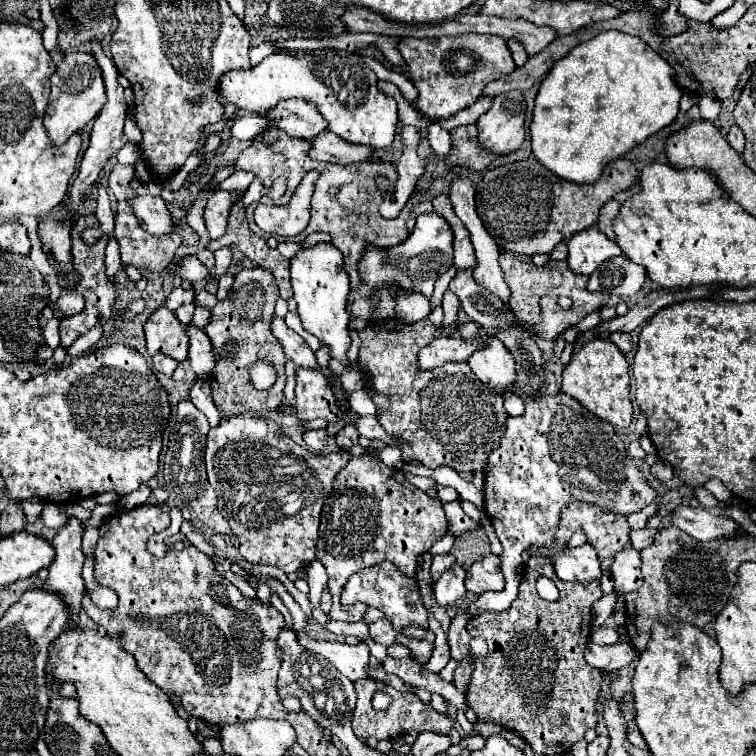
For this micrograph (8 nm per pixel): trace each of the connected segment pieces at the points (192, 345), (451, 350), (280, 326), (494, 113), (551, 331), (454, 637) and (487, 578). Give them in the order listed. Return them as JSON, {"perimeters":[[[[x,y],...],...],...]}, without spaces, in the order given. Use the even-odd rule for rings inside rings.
{"perimeters":[[[[187,325],[189,331],[189,363],[197,377],[207,377],[215,369],[215,357],[213,357],[213,345],[209,337],[191,325]]],[[[441,337],[431,341],[419,353],[419,367],[433,369],[447,361],[467,361],[483,345],[479,341],[465,341],[459,337]]],[[[275,317],[275,319],[273,319],[273,335],[281,341],[287,359],[295,361],[299,367],[305,367],[305,369],[317,369],[321,375],[327,377],[329,385],[333,385],[333,375],[331,375],[331,371],[329,371],[329,369],[323,369],[323,367],[317,363],[313,351],[311,351],[309,345],[303,341],[303,337],[299,337],[293,329],[289,329],[281,317]]],[[[519,91],[501,93],[477,123],[483,149],[509,155],[525,141],[525,99]]],[[[501,253],[499,265],[503,269],[505,283],[511,289],[511,303],[509,303],[511,311],[515,313],[517,319],[529,321],[531,325],[535,325],[535,329],[541,329],[541,339],[547,339],[547,341],[555,341],[555,337],[557,337],[557,333],[561,333],[561,329],[577,325],[585,315],[589,315],[595,309],[605,307],[605,303],[609,301],[607,293],[589,293],[585,289],[589,277],[573,273],[569,269],[567,261],[549,261],[547,265],[537,267],[535,263],[523,261],[517,255]],[[561,295],[567,295],[573,299],[573,307],[569,311],[563,311],[557,305],[557,297],[561,297]]],[[[459,609],[457,615],[451,619],[449,625],[449,633],[447,633],[447,643],[451,647],[451,659],[455,661],[463,661],[469,655],[469,633],[465,629],[469,621],[469,613]]],[[[485,555],[475,561],[465,577],[465,587],[469,593],[485,593],[485,591],[501,591],[505,585],[501,573],[501,559],[497,555]]]]}

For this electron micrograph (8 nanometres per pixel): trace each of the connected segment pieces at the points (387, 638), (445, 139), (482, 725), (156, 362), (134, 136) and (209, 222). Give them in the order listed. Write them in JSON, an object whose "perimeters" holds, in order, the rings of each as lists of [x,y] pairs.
{"perimeters":[[[[383,617],[383,619],[377,619],[375,623],[369,625],[369,635],[371,635],[373,641],[377,641],[377,643],[389,647],[389,645],[395,643],[395,635],[397,635],[397,631],[389,625],[389,619]]],[[[437,123],[429,125],[429,143],[433,147],[433,153],[437,157],[447,157],[451,149],[451,137],[445,129],[441,129]]],[[[478,720],[474,724],[473,729],[475,731],[475,734],[480,735],[487,739],[487,737],[490,737],[495,733],[500,733],[503,727],[490,721]]],[[[161,353],[153,355],[153,367],[155,367],[159,373],[173,375],[173,371],[175,371],[175,367],[177,367],[177,365],[179,365],[179,363],[177,363],[175,359],[171,359],[169,355],[161,355]]],[[[131,115],[125,117],[125,135],[129,137],[129,141],[133,141],[133,143],[141,143],[141,131],[137,129],[137,125],[135,125],[135,121],[133,121]]],[[[217,191],[207,199],[205,205],[205,227],[209,233],[209,239],[219,239],[225,233],[225,225],[227,225],[227,217],[231,207],[239,201],[237,193],[229,193],[229,191]]]]}

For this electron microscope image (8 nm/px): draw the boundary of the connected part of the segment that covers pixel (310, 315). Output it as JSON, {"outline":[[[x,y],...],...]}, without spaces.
{"outline":[[[317,243],[313,247],[301,247],[299,253],[291,259],[291,287],[293,297],[297,301],[297,311],[303,327],[313,333],[321,345],[329,345],[331,355],[339,359],[343,365],[347,363],[347,349],[351,345],[351,337],[347,333],[349,313],[347,313],[347,297],[349,297],[349,275],[343,267],[343,255],[331,243]]]}

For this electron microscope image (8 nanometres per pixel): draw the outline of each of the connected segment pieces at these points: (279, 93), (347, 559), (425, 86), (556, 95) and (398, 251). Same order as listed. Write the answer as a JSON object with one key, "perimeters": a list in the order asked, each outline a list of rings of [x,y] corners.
{"perimeters":[[[[317,49],[317,51],[305,51],[305,55],[285,55],[285,53],[273,53],[265,57],[259,65],[255,65],[249,71],[233,71],[221,77],[221,97],[233,103],[237,109],[249,111],[249,113],[267,113],[271,111],[279,101],[283,99],[305,99],[309,103],[315,103],[323,119],[329,123],[329,129],[337,133],[341,139],[351,143],[369,145],[371,149],[385,149],[393,143],[397,133],[397,101],[377,89],[377,75],[361,61],[359,53],[353,51],[341,51],[341,49]]],[[[363,455],[353,457],[335,477],[333,493],[321,509],[321,527],[317,541],[317,559],[329,575],[329,591],[333,607],[329,617],[345,623],[363,619],[363,603],[341,605],[339,589],[355,573],[355,567],[367,567],[381,561],[391,561],[407,577],[415,577],[417,557],[447,533],[447,517],[439,499],[427,497],[421,489],[407,483],[403,471],[391,469],[385,463]]],[[[465,33],[457,37],[439,39],[401,39],[401,55],[405,57],[407,71],[413,77],[413,85],[419,89],[419,99],[415,109],[425,117],[441,119],[459,113],[461,109],[473,105],[481,97],[481,89],[509,75],[515,69],[507,41],[497,35],[475,35]]],[[[603,31],[597,37],[583,41],[581,45],[573,47],[561,61],[557,61],[557,65],[553,65],[551,73],[543,79],[537,99],[535,99],[535,111],[533,111],[533,121],[531,121],[531,145],[533,145],[533,155],[537,157],[537,161],[543,167],[549,167],[551,173],[555,173],[557,177],[571,181],[571,183],[593,183],[595,179],[601,177],[605,165],[621,155],[625,155],[627,151],[631,151],[633,147],[641,145],[643,141],[647,141],[647,137],[651,137],[653,133],[661,131],[663,127],[671,125],[679,113],[679,99],[681,99],[681,87],[677,85],[675,73],[671,69],[671,65],[659,55],[655,53],[647,43],[641,41],[641,37],[637,35],[627,35],[621,31]]],[[[435,211],[423,213],[417,217],[415,231],[409,235],[409,239],[405,243],[395,245],[395,247],[387,247],[387,249],[369,249],[369,253],[365,253],[365,257],[361,259],[361,279],[367,281],[367,285],[373,291],[379,291],[379,295],[381,295],[375,319],[395,317],[395,313],[393,313],[395,299],[385,289],[387,281],[393,279],[393,281],[397,281],[397,285],[401,289],[417,291],[417,293],[431,297],[433,283],[451,265],[453,265],[453,231],[451,231],[449,223],[441,215],[437,215]]]]}

